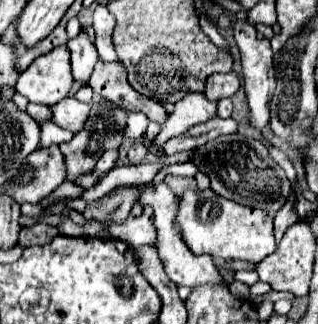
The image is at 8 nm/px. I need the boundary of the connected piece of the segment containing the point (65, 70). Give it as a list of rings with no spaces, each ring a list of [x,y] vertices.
[[[66,45],[38,57],[16,81],[16,91],[32,103],[54,105],[64,99],[72,87],[70,51]]]

